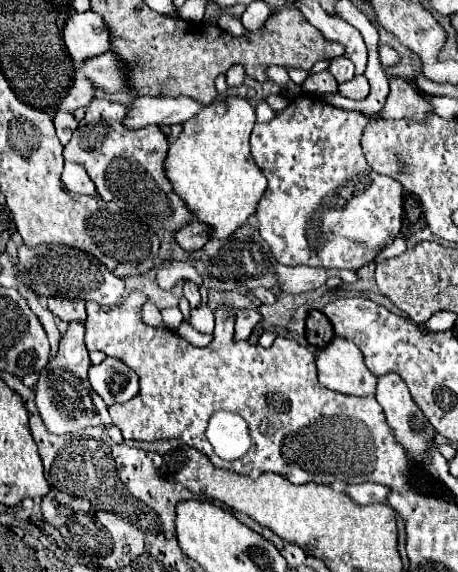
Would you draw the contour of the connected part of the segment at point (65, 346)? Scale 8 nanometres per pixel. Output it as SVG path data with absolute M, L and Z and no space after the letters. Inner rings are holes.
M69 322L69 330L63 334L59 342L57 356L51 358L47 368L39 372L39 380L35 386L37 408L49 432L67 434L87 426L111 426L107 404L89 386L89 378L87 378L89 366L91 360L89 360L89 350L85 348L85 324Z

